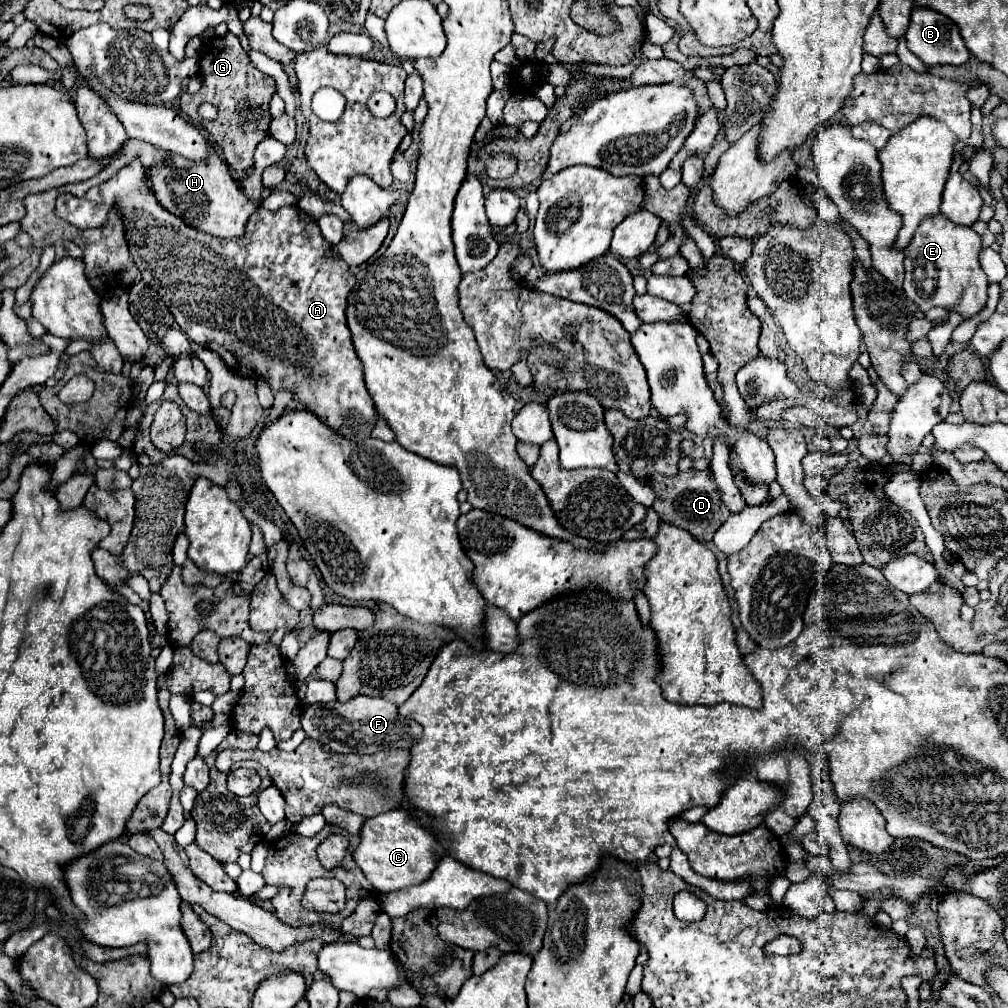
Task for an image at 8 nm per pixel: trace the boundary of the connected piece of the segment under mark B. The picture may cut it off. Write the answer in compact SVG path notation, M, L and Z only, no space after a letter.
M916 6L912 10L910 28L906 32L906 42L908 42L908 48L928 66L936 66L936 64L960 66L970 58L970 52L964 46L964 40L960 36L958 26L950 18L946 18L944 14L936 14L936 10L930 10L924 6Z

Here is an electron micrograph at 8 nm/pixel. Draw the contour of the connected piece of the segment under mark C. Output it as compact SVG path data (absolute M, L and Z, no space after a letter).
M390 810L368 818L362 832L362 842L354 852L356 864L378 892L392 892L426 882L440 862L440 856L444 856L442 844L436 842L436 838L406 810Z

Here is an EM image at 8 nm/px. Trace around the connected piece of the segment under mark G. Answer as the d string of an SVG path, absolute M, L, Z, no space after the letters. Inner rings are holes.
M228 32L224 38L212 38L212 42L206 44L200 58L200 78L202 88L196 94L180 94L180 112L190 116L196 126L204 128L212 136L230 168L238 172L252 168L252 154L256 146L268 136L268 124L272 120L268 102L276 92L274 80L254 66L254 62L242 50L240 40L232 32ZM202 102L212 102L218 108L218 118L214 122L202 120L198 116L196 110Z

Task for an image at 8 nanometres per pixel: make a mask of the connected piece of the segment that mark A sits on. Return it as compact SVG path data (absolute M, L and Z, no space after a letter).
M134 158L108 182L90 188L82 198L70 194L60 196L54 212L58 218L86 230L100 228L102 222L108 220L108 214L116 210L124 222L126 242L142 272L142 280L156 288L192 342L218 352L226 366L240 376L268 378L274 392L280 388L294 390L296 398L300 398L308 410L346 438L364 440L370 436L376 410L366 390L364 366L354 350L346 322L348 294L356 286L356 278L344 260L332 262L328 258L328 242L322 238L314 218L298 206L282 206L274 212L260 206L250 214L244 236L222 240L170 214L154 196L152 186L148 186L148 174L144 170L140 158Z

